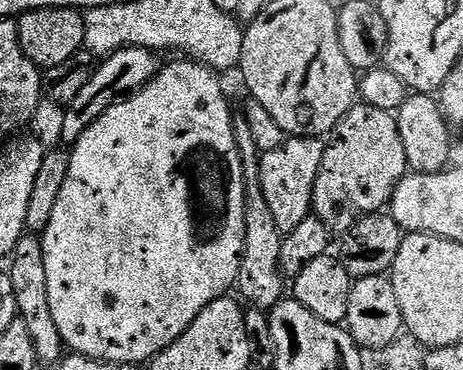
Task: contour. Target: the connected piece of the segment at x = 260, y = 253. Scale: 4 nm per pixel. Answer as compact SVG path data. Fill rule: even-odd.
M240 118L235 120L234 126L236 144L240 150L240 160L244 170L244 252L238 280L238 292L240 291L241 295L239 298L253 307L271 309L286 295L286 276L280 269L280 254L284 248L284 240L278 225L274 222L274 212L271 211L270 204L262 193L261 152L256 151L256 139L252 136L252 127L246 120Z

